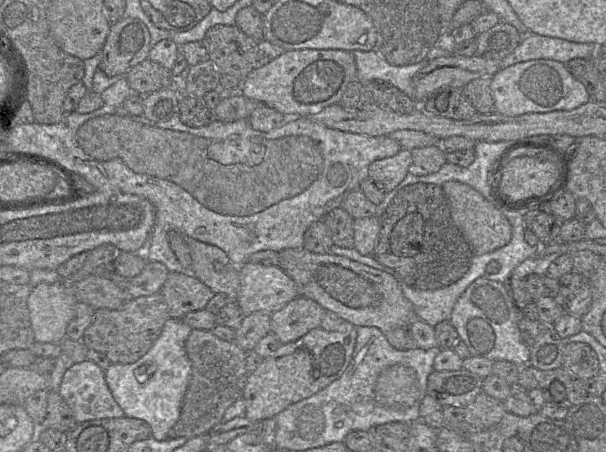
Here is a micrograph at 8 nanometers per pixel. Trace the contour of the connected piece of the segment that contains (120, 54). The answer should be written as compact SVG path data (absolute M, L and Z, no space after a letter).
M123 17L110 26L98 68L109 77L126 76L131 68L148 58L150 49L146 25L139 19Z

